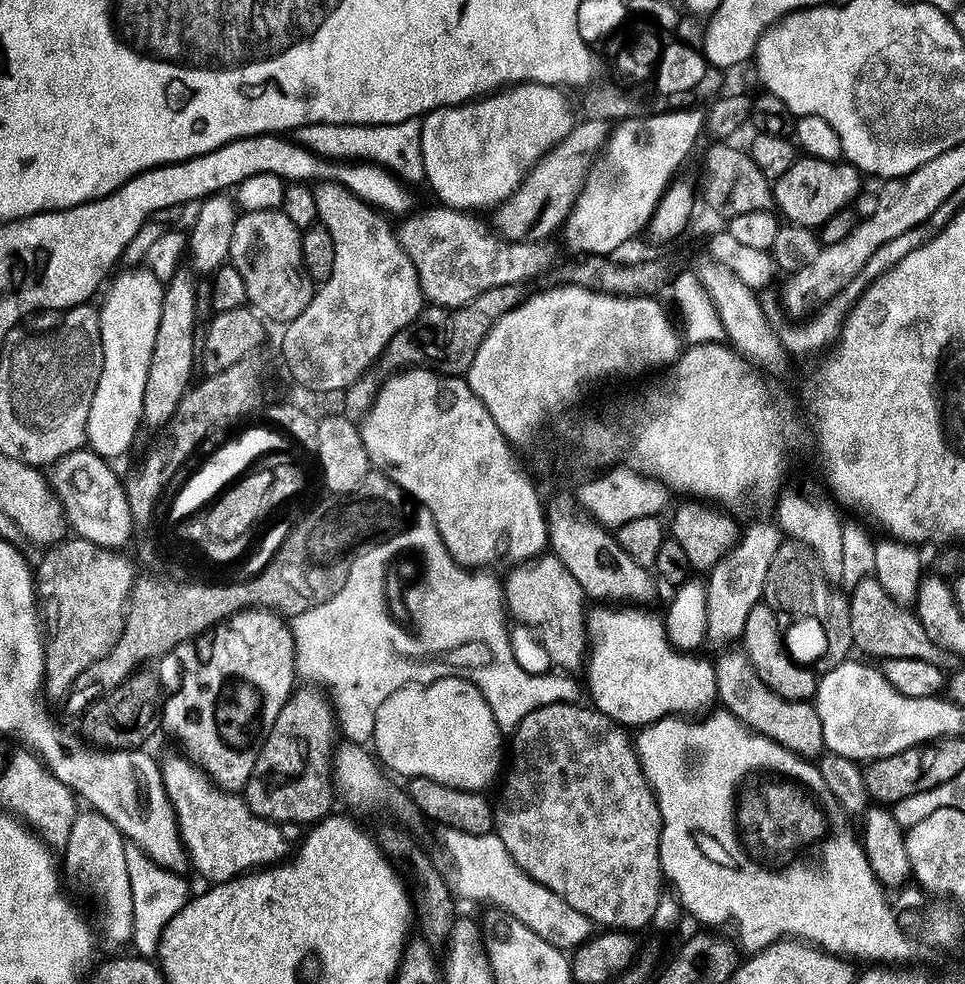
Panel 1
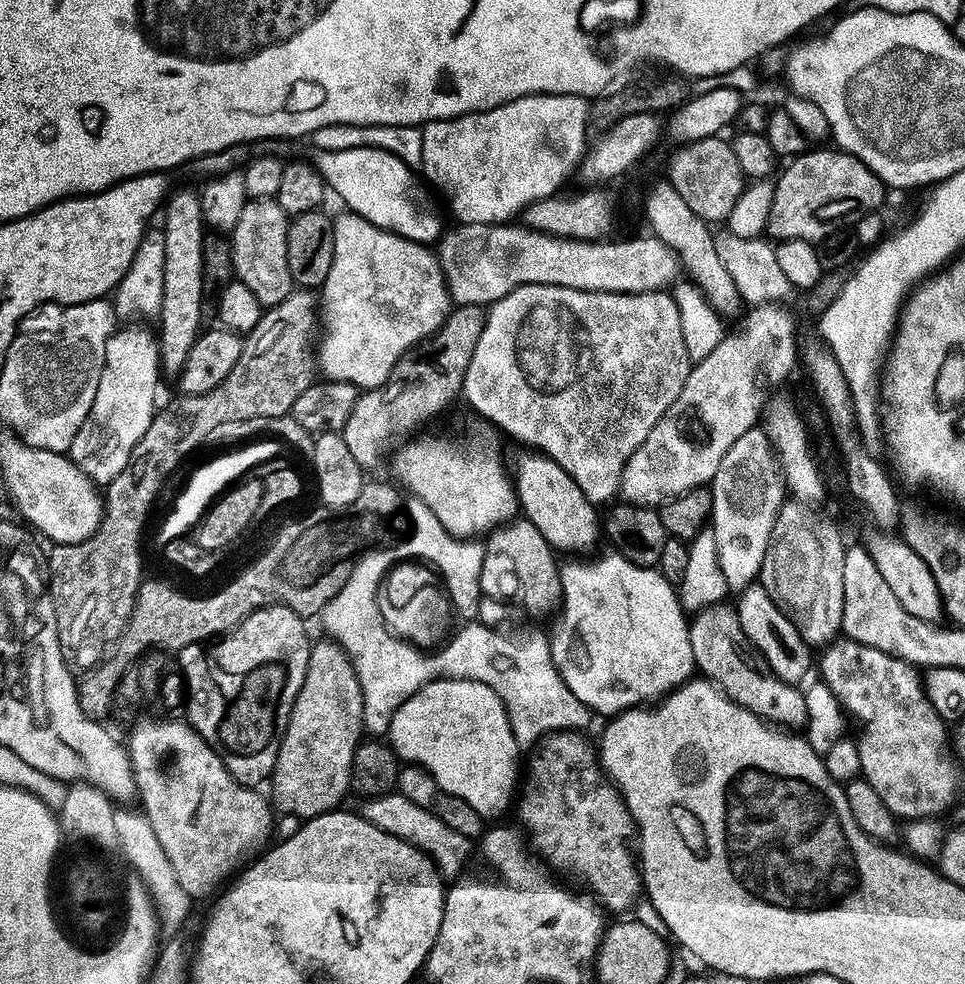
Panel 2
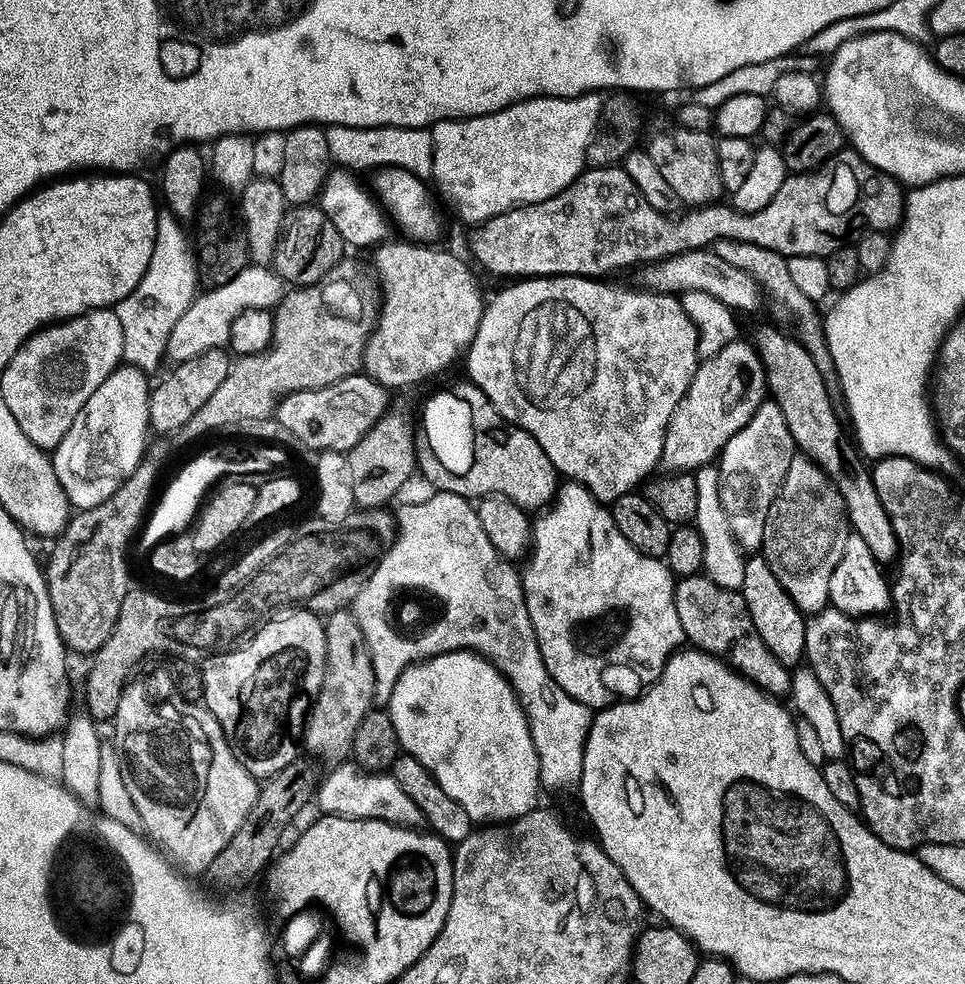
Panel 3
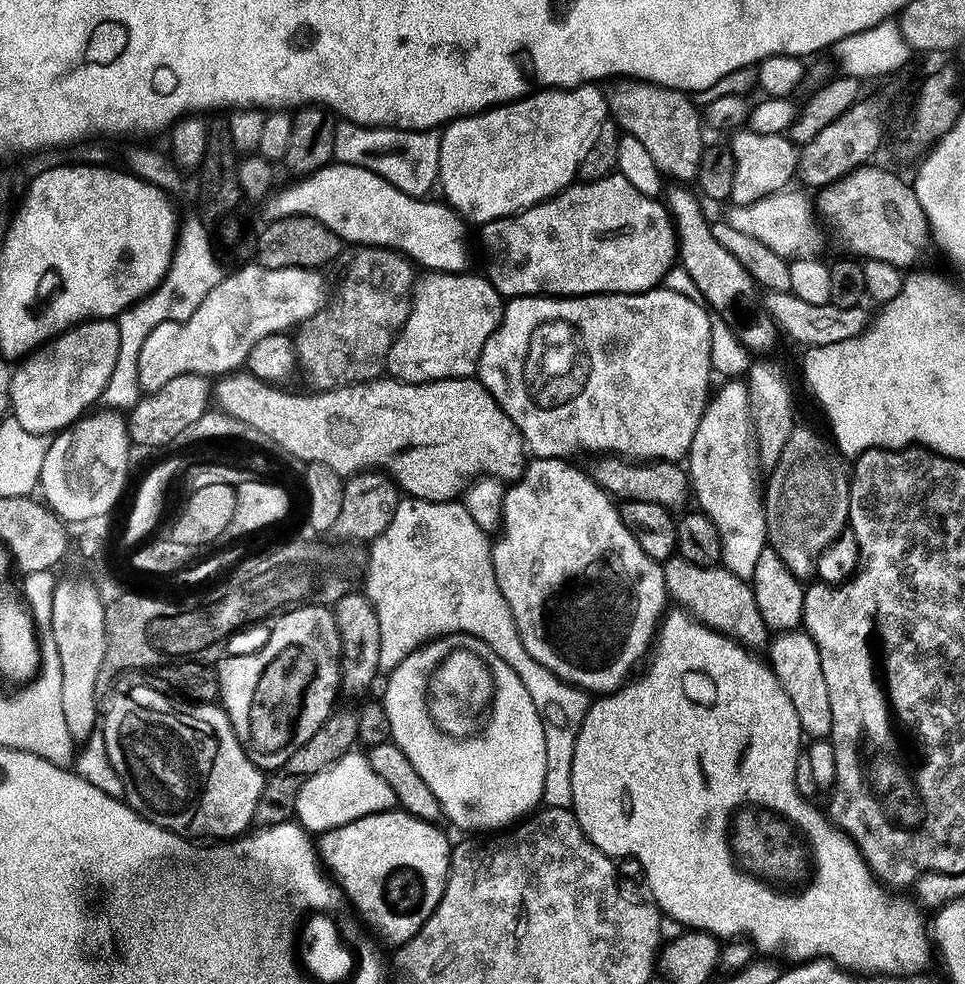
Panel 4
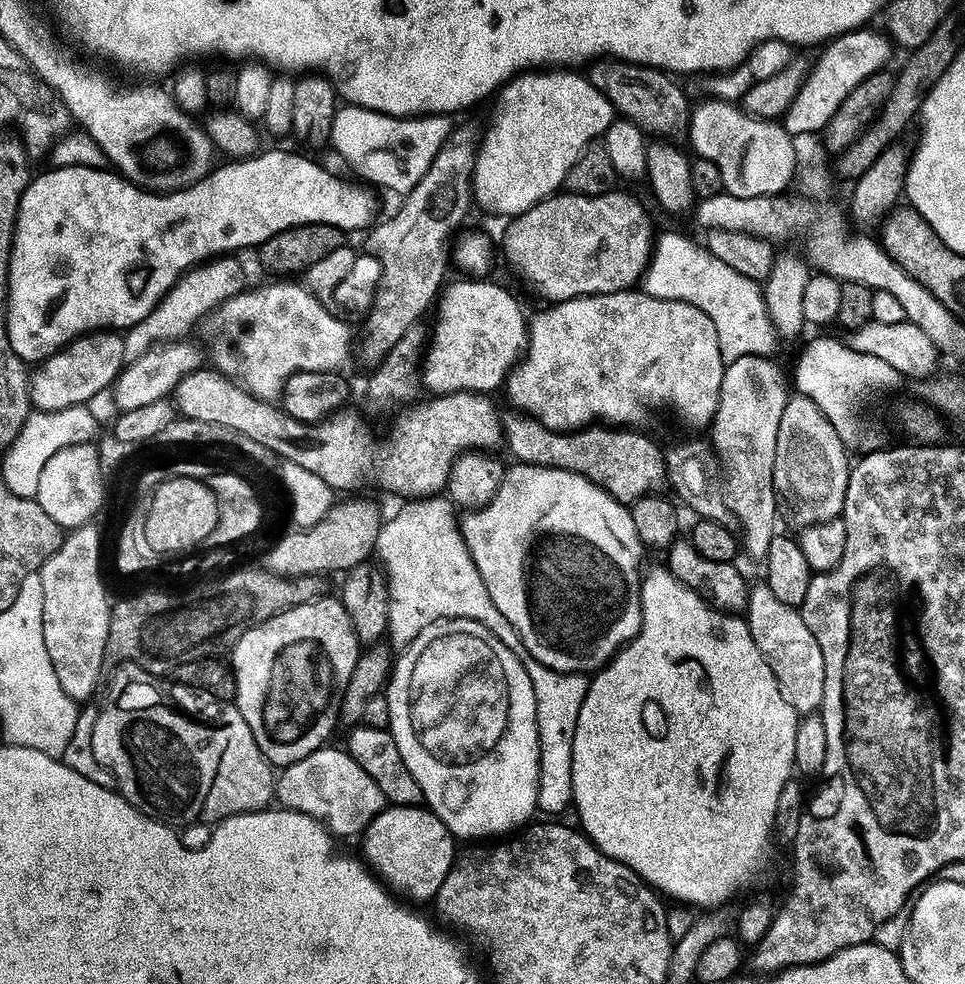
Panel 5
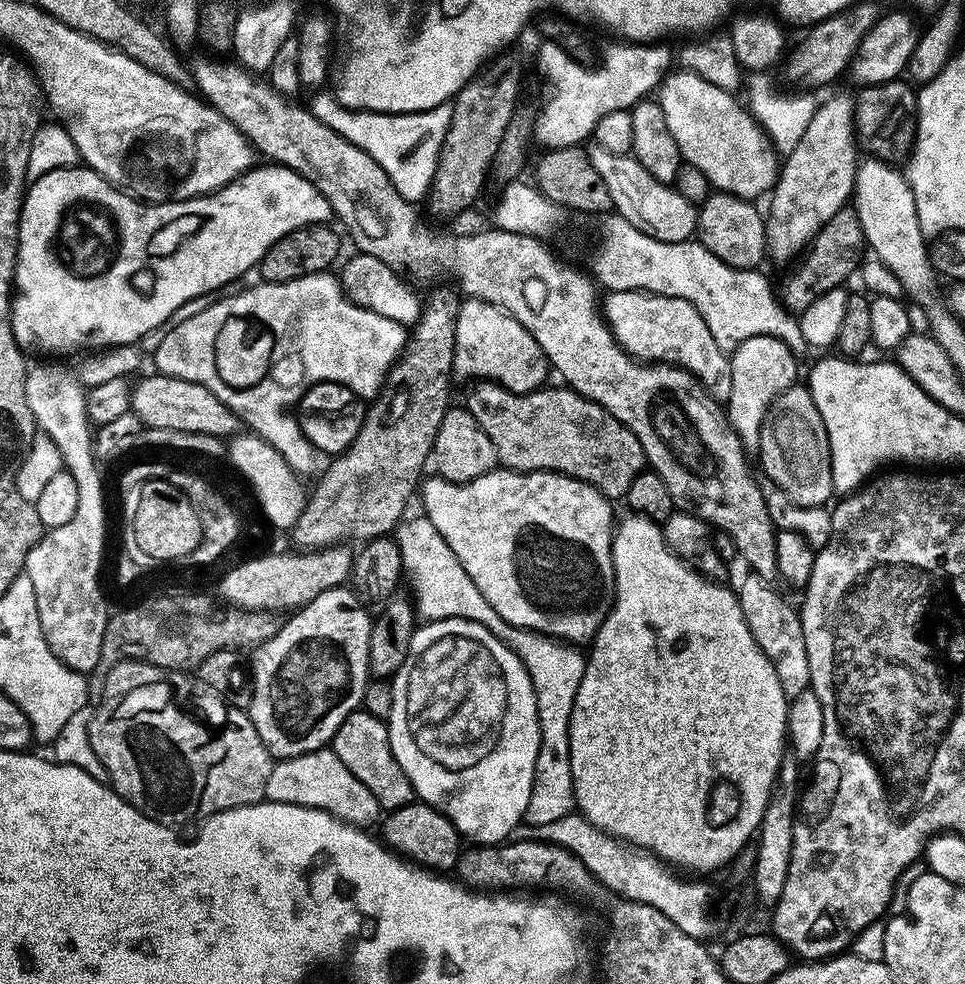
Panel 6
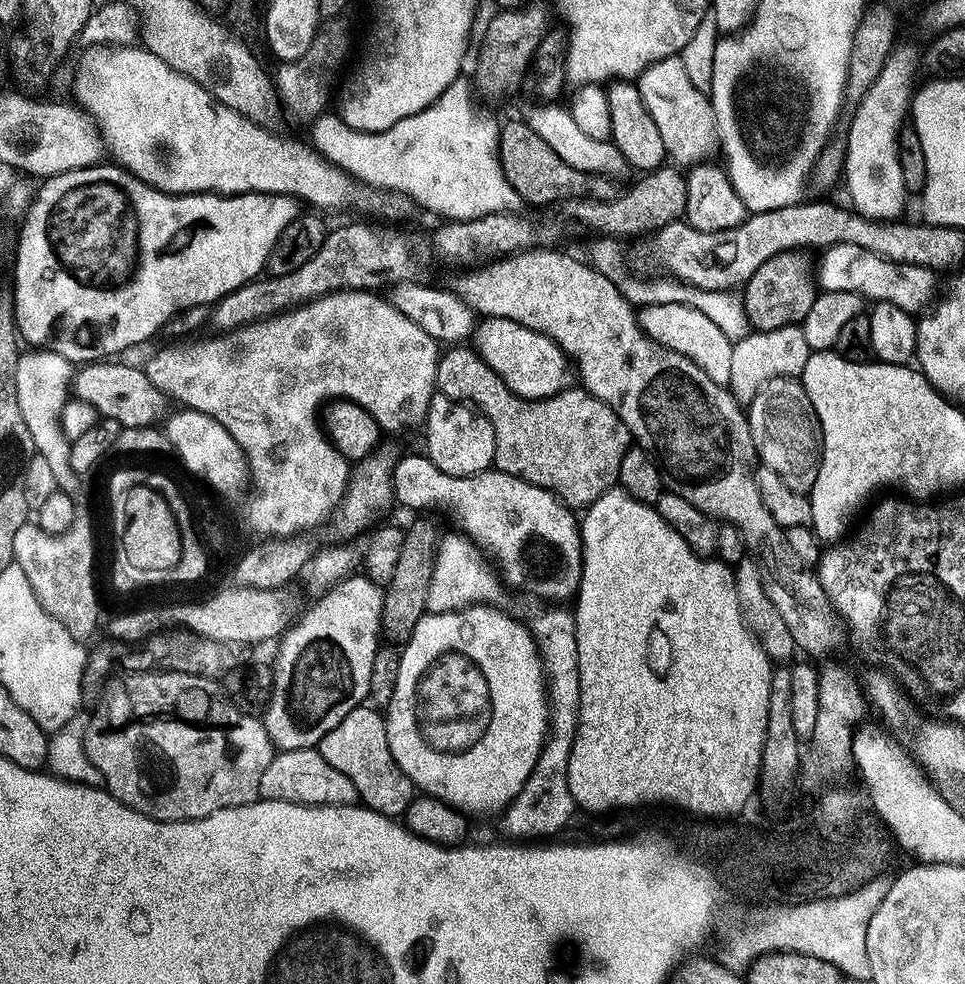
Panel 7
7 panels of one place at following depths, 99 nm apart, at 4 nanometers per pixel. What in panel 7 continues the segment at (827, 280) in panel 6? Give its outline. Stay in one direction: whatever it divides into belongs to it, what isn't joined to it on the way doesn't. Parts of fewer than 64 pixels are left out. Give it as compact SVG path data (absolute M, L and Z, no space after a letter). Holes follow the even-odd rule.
M799 251L779 252L770 262L762 262L742 288L742 303L749 329L757 332L778 330L787 324L799 325L810 314L818 295L818 284Z

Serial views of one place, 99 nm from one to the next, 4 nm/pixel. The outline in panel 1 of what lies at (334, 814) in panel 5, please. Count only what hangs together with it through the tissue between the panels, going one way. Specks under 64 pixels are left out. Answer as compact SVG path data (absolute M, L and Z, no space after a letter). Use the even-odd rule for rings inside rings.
M444 828L441 833L440 840L444 843L449 858L452 859L453 870L456 871L456 877L451 877L450 884L457 897L465 896L468 900L486 900L488 902L486 904L493 909L499 910L501 913L509 912L518 923L525 924L533 932L531 935L535 939L544 940L550 946L561 950L575 950L594 935L592 920L586 918L586 914L574 910L574 906L570 906L570 902L558 898L558 894L554 894L554 890L546 890L546 886L542 886L542 882L534 882L534 878L530 878L530 874L526 874L526 870L522 870L522 866L518 866L518 862L514 862L514 858L510 858L510 850L506 850L506 846L502 846L502 838L498 838L495 831L486 834L466 834L462 830Z

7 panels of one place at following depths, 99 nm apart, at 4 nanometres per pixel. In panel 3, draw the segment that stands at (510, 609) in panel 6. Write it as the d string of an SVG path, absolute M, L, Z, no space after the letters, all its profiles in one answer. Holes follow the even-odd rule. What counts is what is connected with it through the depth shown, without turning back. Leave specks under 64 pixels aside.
M561 483L550 507L537 516L522 587L546 670L570 698L593 710L607 708L618 698L639 696L660 679L672 653L685 643L682 622L678 622L678 610L674 610L672 571L663 559L634 550L618 534L611 511L581 484Z

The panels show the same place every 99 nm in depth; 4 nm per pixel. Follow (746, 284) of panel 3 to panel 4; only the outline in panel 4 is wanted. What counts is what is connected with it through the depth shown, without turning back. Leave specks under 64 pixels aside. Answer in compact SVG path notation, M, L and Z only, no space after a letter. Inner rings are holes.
M770 288L767 290L768 292L765 291L761 297L764 309L767 310L768 315L783 333L785 331L794 341L802 344L804 348L826 345L835 347L846 344L850 338L860 336L870 323L870 314L868 316L867 312L862 308L863 305L860 304L839 305L831 302L826 304L805 302L802 298L792 294L791 291L782 288Z

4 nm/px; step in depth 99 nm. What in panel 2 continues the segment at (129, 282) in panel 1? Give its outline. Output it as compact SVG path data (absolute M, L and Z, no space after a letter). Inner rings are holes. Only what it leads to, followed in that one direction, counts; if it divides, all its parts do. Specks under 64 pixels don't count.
M142 328L117 329L108 337L106 363L99 379L98 393L86 422L75 434L69 459L98 486L106 486L128 465L138 442L156 413L156 390L160 366L159 343Z

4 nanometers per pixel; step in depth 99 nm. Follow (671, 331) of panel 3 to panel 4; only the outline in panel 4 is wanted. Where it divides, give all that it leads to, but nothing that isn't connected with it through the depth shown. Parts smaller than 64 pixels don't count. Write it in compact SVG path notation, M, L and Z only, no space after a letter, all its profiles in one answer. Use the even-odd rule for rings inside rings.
M657 286L649 292L603 292L601 296L514 296L505 303L500 324L494 334L490 334L486 346L482 346L478 379L498 402L498 406L502 406L502 410L512 419L514 426L518 426L524 436L527 451L533 457L576 458L572 456L579 452L596 452L595 454L631 458L636 462L680 462L688 455L692 439L698 430L698 422L710 399L708 383L714 379L711 345L709 309L700 300L686 298L667 286Z

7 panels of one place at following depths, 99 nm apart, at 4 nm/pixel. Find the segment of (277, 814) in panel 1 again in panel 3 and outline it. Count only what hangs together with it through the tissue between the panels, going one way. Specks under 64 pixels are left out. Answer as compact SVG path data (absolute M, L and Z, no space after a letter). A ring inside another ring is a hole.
M341 610L327 613L324 620L324 633L326 634L326 674L322 678L322 690L318 698L312 702L312 711L308 713L308 718L304 721L302 748L303 751L305 748L309 752L307 753L309 757L321 756L328 766L336 766L349 759L354 736L358 733L358 726L362 725L362 720L374 708L376 679L370 650L366 646L362 628L358 626L356 616L352 611Z

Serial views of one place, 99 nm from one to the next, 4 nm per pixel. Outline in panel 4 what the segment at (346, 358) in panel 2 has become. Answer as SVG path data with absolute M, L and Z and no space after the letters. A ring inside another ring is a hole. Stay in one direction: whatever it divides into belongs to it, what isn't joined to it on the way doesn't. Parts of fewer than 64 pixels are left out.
M429 271L415 281L412 309L388 352L387 371L405 384L431 380L459 380L477 371L482 346L494 334L504 316L505 301L487 275L468 276L467 271Z

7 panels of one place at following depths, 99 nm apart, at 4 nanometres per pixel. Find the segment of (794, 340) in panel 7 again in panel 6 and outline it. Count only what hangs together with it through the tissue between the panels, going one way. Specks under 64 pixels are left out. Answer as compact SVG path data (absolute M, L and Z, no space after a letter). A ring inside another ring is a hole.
M773 336L746 338L736 348L731 349L730 359L730 398L726 402L728 421L745 449L756 450L760 447L760 431L768 408L776 397L797 383L796 364L798 358L783 342Z

